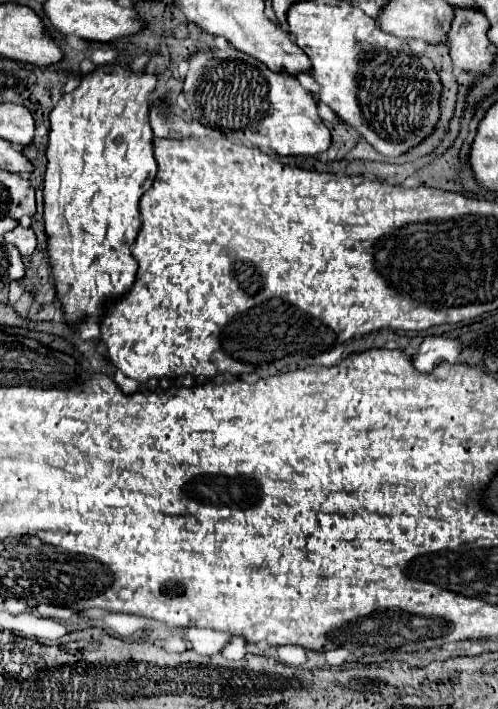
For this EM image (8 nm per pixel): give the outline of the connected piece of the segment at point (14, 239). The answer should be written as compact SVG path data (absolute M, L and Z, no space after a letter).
M17 225L13 231L5 233L5 241L7 243L13 243L21 255L31 255L37 247L37 239L35 239L35 233L31 227L21 227Z

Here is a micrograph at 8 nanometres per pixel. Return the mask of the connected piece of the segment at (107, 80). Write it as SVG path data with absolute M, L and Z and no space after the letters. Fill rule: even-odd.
M111 63L111 65L99 65L95 71L87 73L81 77L81 83L75 91L65 93L59 103L55 105L55 109L51 111L49 119L51 119L51 133L49 133L49 145L47 145L47 173L45 173L45 231L49 235L49 265L53 269L53 277L55 277L55 289L57 295L61 299L61 307L65 311L65 319L67 323L75 325L81 315L101 315L101 307L105 305L105 301L115 299L125 295L133 281L135 281L135 273L137 273L137 261L131 255L131 245L137 237L137 231L141 227L141 219L139 219L139 199L141 195L151 187L155 173L157 173L157 163L153 157L153 131L149 125L149 97L151 91L157 85L157 77L153 73L149 73L147 69L143 71L135 71L131 69L131 65L121 65L121 63ZM105 67L111 67L111 73L105 73Z

